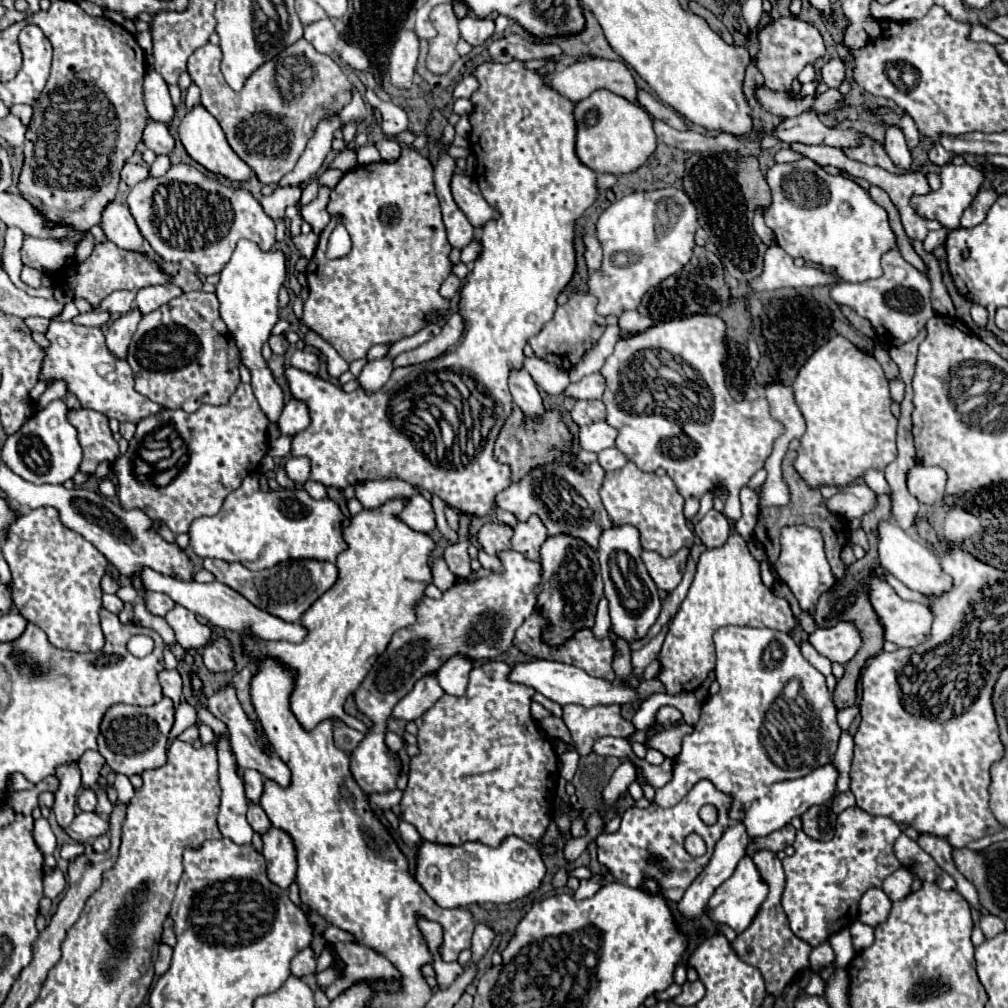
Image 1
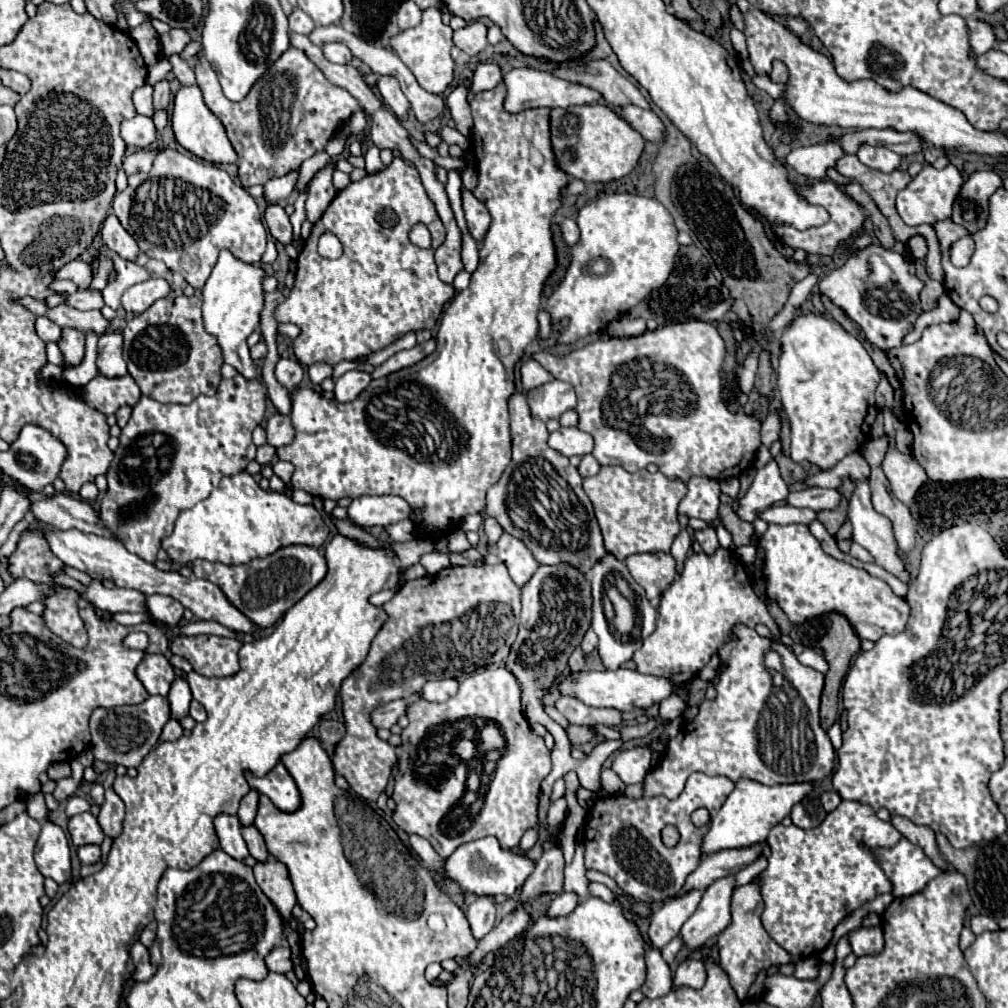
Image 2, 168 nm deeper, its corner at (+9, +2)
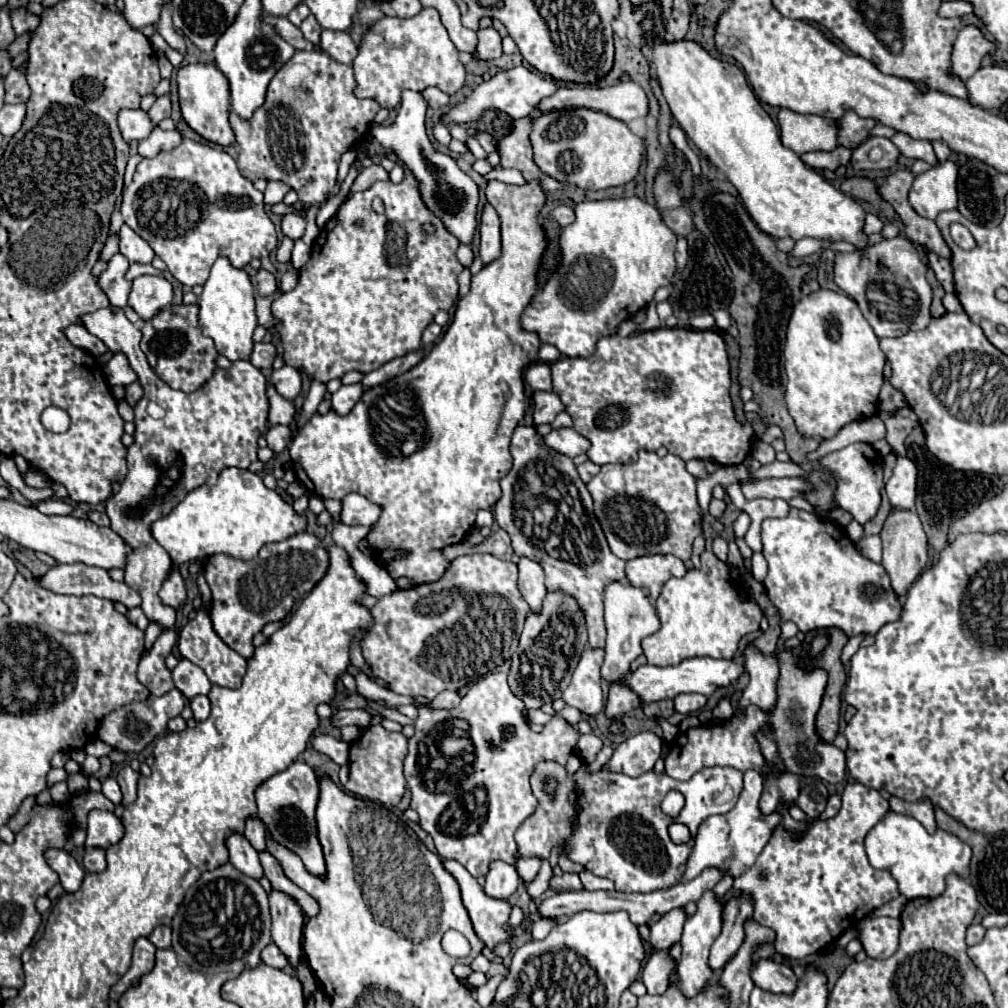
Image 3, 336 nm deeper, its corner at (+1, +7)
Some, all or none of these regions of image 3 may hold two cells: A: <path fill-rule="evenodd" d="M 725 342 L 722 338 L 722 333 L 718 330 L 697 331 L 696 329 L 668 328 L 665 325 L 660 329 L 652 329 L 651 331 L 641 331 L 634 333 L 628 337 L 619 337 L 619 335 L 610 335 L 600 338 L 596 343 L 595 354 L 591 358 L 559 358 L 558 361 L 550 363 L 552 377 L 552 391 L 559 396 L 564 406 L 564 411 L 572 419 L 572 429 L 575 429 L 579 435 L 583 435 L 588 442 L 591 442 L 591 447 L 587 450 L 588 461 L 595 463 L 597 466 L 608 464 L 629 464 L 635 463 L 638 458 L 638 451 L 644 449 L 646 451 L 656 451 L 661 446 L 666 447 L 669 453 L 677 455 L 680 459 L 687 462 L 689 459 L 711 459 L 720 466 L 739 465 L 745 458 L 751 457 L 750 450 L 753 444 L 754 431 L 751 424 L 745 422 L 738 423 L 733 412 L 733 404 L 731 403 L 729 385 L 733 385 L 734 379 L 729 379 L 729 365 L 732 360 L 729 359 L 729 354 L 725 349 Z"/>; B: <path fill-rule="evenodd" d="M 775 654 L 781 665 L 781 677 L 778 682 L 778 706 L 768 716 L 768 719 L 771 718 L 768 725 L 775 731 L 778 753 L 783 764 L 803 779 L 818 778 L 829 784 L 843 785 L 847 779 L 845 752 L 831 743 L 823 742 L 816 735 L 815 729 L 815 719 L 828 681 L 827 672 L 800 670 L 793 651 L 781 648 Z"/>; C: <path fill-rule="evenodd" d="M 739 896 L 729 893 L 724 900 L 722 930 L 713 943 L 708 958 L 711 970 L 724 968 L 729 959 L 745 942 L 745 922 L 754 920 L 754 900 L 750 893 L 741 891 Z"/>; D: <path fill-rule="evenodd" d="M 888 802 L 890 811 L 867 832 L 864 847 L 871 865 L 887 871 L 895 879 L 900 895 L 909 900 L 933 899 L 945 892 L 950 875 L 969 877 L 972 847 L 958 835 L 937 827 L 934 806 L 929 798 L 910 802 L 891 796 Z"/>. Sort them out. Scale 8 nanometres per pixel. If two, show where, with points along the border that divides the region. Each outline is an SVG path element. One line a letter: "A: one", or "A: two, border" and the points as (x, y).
A: one
B: one
C: one
D: two, border (890, 810), (913, 816), (928, 831), (938, 828)

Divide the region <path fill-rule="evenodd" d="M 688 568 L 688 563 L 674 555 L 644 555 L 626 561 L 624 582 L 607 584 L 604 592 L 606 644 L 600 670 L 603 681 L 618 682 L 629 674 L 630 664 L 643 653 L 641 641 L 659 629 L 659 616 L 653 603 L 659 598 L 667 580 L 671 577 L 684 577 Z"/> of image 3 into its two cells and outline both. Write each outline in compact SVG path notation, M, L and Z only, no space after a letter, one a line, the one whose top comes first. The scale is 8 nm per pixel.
M644 555L626 561L625 581L644 591L654 603L667 580L671 577L684 577L688 568L688 563L674 555Z
M626 581L607 584L604 592L604 622L606 644L600 675L603 681L614 683L629 674L630 664L643 653L641 641L658 631L660 622L654 604L648 599L648 595Z

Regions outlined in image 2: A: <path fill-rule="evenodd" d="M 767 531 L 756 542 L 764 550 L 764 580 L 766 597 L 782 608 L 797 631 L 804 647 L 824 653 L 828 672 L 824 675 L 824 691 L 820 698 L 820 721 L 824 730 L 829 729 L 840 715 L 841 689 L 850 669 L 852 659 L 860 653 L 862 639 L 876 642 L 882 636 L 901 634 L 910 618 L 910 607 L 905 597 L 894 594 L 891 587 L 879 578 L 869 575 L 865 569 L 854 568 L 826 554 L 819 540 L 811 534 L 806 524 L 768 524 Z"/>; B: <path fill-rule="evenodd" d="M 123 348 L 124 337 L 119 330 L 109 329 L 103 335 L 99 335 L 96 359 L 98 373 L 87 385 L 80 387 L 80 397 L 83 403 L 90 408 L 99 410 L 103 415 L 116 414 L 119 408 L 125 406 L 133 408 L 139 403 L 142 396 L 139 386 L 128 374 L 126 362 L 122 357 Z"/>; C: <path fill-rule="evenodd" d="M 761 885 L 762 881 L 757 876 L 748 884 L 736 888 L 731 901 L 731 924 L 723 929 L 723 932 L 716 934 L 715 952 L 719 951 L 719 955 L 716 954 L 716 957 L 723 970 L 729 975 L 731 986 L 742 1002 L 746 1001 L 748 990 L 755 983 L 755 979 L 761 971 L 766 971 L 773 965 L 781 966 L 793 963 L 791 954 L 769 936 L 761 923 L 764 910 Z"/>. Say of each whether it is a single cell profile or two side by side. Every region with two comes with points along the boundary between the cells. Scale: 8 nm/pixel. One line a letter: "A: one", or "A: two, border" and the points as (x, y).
A: two, border (793, 625), (800, 623), (808, 617), (835, 610), (850, 622), (854, 631), (862, 638)
B: two, border (98, 372), (101, 371), (107, 376), (118, 376), (127, 373)
C: one

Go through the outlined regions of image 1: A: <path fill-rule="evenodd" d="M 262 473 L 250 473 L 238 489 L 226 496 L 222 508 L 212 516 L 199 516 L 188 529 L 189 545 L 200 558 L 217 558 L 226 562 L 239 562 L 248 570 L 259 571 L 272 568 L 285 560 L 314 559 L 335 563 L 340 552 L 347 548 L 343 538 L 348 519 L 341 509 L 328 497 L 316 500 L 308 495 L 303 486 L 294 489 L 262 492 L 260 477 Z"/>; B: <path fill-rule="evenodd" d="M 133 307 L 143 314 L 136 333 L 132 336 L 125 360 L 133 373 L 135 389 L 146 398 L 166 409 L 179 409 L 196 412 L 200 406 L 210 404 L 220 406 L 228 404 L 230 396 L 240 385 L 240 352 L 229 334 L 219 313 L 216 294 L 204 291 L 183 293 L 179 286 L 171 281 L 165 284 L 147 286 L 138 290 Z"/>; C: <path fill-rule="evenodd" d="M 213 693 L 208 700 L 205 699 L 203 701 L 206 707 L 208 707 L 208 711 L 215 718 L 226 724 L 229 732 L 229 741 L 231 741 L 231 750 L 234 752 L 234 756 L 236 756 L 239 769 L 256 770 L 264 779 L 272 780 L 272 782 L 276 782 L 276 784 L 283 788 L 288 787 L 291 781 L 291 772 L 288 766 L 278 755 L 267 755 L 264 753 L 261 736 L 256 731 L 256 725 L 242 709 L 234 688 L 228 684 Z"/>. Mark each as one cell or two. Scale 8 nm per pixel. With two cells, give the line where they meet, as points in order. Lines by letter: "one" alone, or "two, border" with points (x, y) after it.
A: one
B: two, border (182, 293), (162, 304), (143, 315)
C: one

